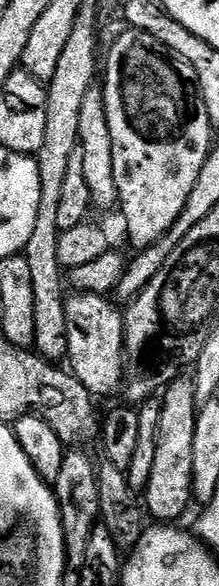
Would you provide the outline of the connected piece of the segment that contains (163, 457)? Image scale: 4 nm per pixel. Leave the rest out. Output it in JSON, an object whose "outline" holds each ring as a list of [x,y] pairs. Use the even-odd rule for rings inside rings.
{"outline":[[[179,378],[163,389],[161,414],[158,416],[154,438],[154,467],[150,482],[142,493],[143,507],[156,522],[176,522],[176,519],[193,503],[192,467],[194,466],[194,422],[198,405],[196,385],[191,379]],[[152,515],[152,516],[151,516]]]}

